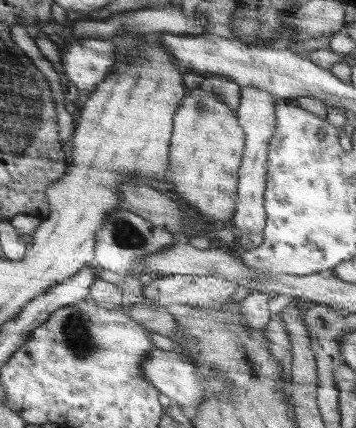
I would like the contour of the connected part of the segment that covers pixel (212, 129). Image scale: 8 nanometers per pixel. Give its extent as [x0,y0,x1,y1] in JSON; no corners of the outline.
[170,84,245,222]

